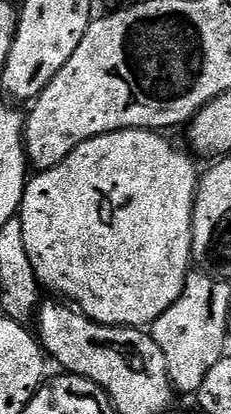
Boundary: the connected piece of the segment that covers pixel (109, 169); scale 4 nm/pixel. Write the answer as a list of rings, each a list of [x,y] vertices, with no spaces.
[[[123,129],[117,133],[107,133],[101,137],[82,143],[58,167],[37,172],[31,178],[20,204],[19,219],[22,223],[22,235],[26,238],[26,255],[34,263],[34,275],[49,294],[74,303],[75,308],[85,313],[91,321],[103,325],[127,325],[129,327],[151,327],[171,305],[178,300],[184,290],[184,284],[190,272],[192,261],[192,212],[196,202],[198,172],[193,154],[171,145],[165,134],[151,129]]]

